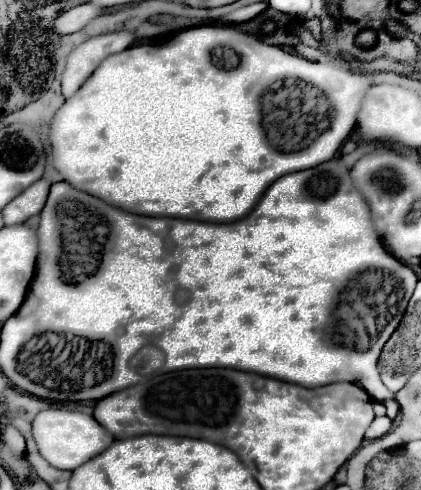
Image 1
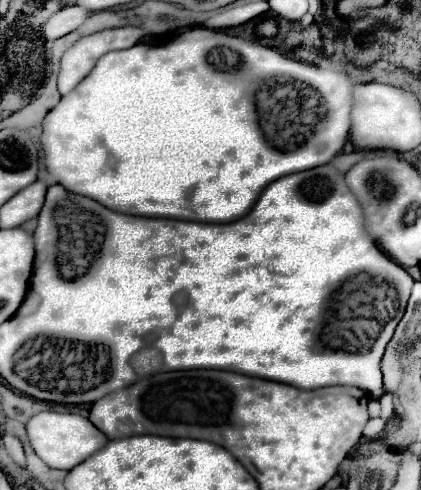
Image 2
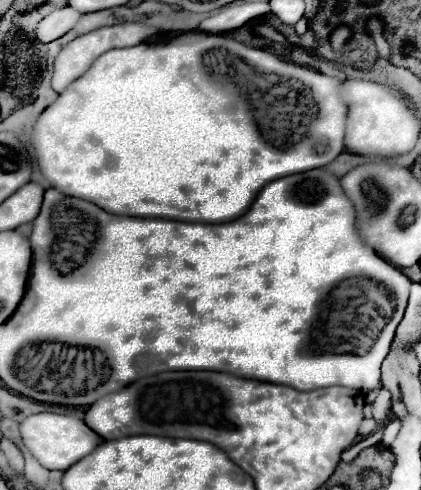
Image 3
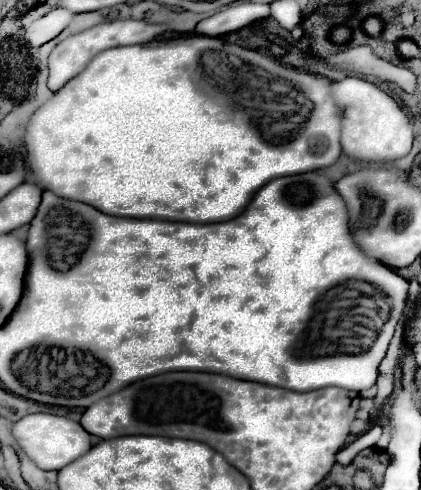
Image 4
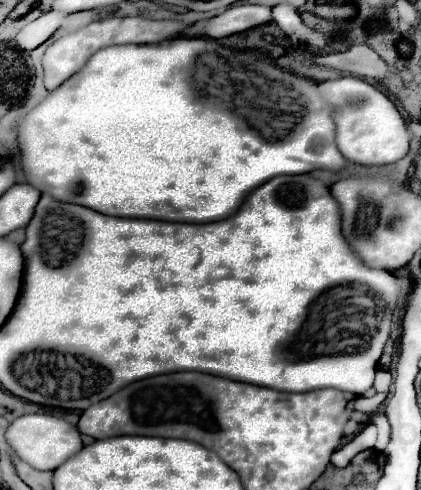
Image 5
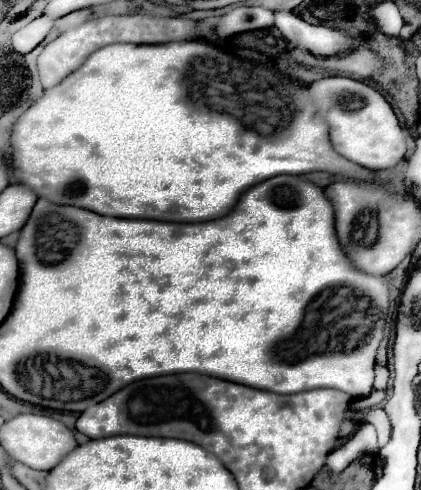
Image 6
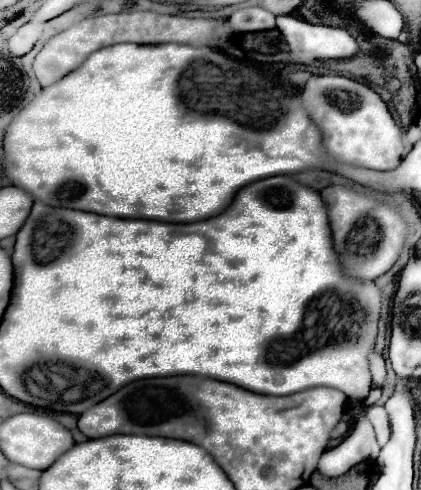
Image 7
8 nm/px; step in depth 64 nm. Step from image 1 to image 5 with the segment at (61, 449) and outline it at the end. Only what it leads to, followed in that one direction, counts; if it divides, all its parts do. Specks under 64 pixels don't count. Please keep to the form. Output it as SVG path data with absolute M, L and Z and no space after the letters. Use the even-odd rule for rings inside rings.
M24 414L6 428L4 436L14 454L36 470L56 470L68 456L74 456L82 448L78 428L52 414Z

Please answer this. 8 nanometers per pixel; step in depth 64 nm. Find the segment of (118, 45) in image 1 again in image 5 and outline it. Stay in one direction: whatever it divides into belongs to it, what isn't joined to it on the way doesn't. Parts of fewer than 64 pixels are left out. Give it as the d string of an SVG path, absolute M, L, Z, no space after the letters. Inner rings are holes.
M128 16L128 18L104 18L98 22L92 22L76 32L70 32L62 38L58 38L54 44L50 44L42 56L42 68L44 68L44 86L48 90L58 88L64 80L68 80L72 74L76 74L92 56L92 52L98 52L100 48L108 44L154 44L168 38L176 38L184 32L184 24L178 20L148 20L142 16Z

